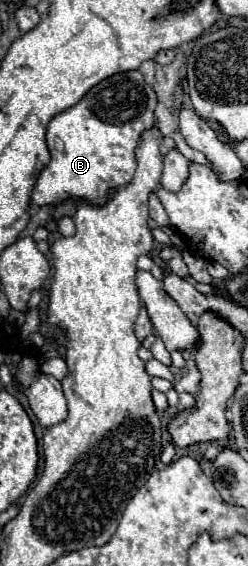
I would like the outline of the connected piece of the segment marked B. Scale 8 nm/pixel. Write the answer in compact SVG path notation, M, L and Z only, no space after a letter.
M127 71L103 79L77 105L55 115L49 123L49 151L53 151L53 157L49 165L39 173L37 185L31 193L31 203L43 207L77 197L89 201L91 205L103 205L111 189L127 185L133 179L137 167L135 149L141 143L141 133L153 127L155 107L157 107L157 97L151 85L145 83L139 71Z

